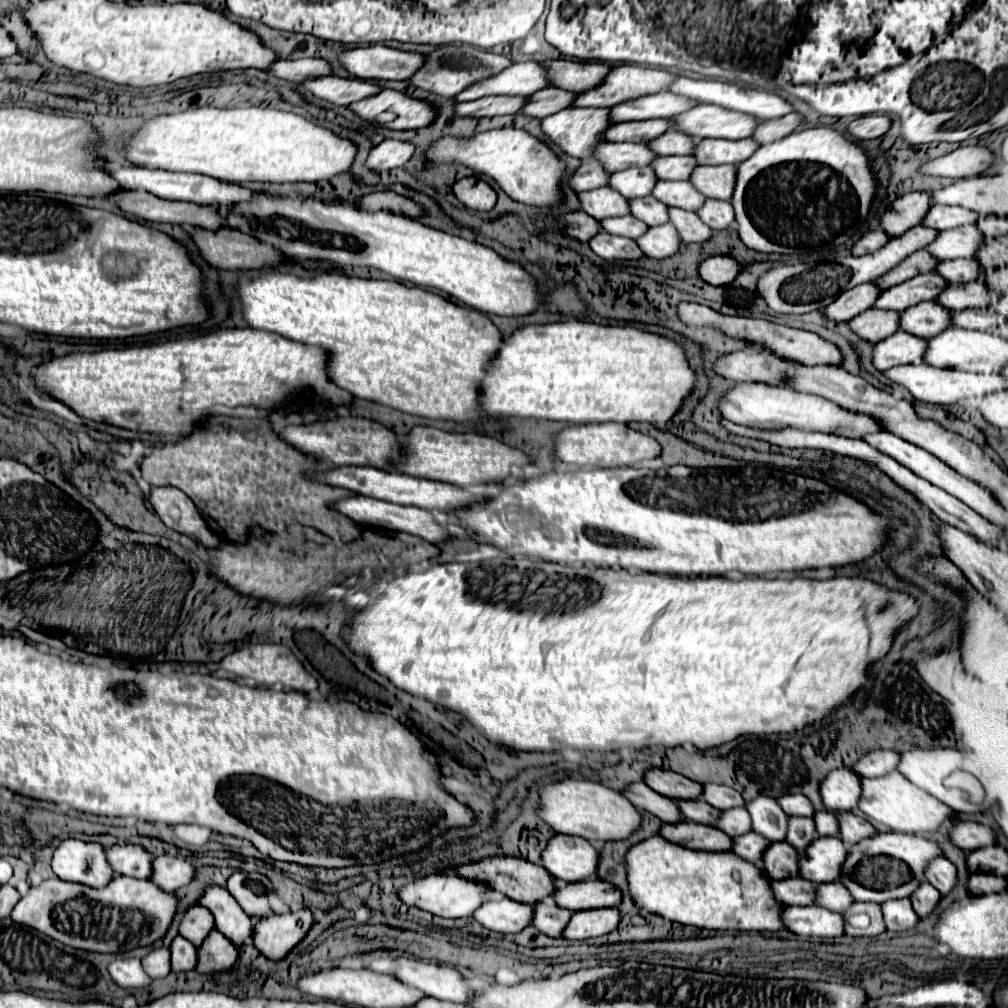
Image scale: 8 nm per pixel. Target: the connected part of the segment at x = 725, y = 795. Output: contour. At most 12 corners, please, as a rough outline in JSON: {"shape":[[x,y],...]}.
{"shape":[[706,784],[700,798],[720,810],[746,806],[740,792]]}

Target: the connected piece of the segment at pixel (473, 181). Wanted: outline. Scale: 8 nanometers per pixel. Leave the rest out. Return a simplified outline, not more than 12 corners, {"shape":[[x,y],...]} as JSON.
{"shape":[[478,176],[454,184],[456,198],[472,210],[492,210],[494,188]]}

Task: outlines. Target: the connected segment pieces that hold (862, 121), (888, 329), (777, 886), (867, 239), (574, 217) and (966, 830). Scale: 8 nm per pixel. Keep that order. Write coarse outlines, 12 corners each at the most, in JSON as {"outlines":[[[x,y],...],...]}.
{"outlines":[[[870,114],[848,124],[856,140],[882,138],[892,126],[890,116]],[[870,308],[852,330],[880,342],[900,328],[900,312]],[[806,878],[772,882],[786,906],[816,904],[816,882]],[[884,230],[864,234],[852,248],[864,256],[886,246],[890,236]],[[584,212],[562,216],[560,224],[582,242],[600,232],[600,222]],[[958,822],[950,830],[962,850],[996,844],[996,832],[978,822]]]}

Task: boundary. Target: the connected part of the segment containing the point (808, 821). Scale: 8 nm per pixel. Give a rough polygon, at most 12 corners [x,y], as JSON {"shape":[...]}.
{"shape":[[790,818],[786,842],[804,850],[814,840],[812,818]]}

